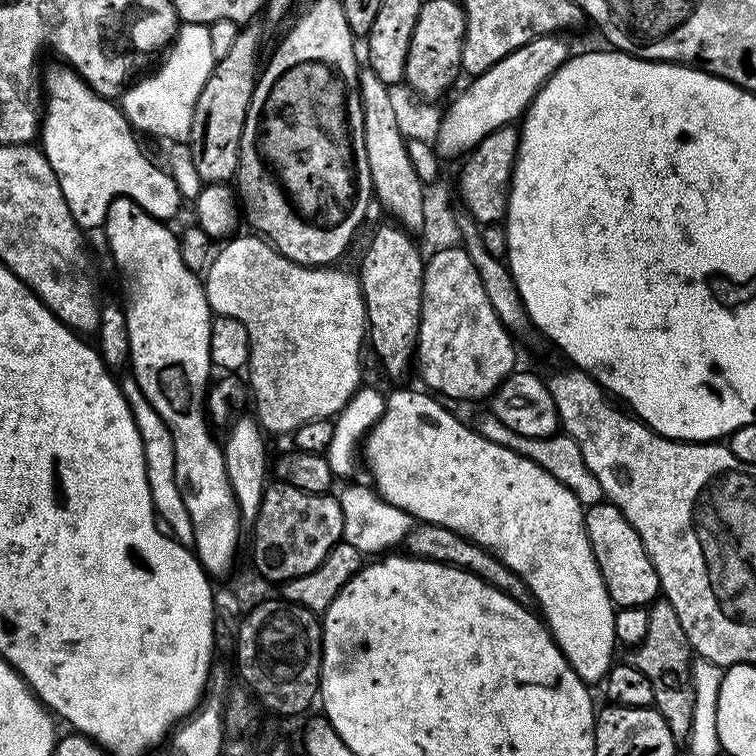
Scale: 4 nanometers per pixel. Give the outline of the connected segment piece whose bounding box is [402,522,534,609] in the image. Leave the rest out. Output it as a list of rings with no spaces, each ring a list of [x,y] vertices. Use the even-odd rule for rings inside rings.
[[[416,522],[402,544],[403,547],[408,547],[405,548],[407,555],[413,556],[416,560],[433,560],[439,564],[451,564],[466,570],[470,574],[482,578],[502,594],[514,598],[514,602],[518,602],[522,607],[527,609],[533,607],[532,592],[526,586],[526,582],[522,582],[522,578],[518,574],[514,574],[514,570],[510,570],[510,566],[503,564],[496,557],[495,552],[489,552],[487,548],[483,548],[482,545],[476,544],[472,540],[467,540],[462,534],[458,534],[446,526]]]

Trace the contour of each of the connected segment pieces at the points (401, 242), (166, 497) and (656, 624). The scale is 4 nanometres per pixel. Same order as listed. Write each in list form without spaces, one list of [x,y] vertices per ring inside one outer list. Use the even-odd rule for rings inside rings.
[[[395,222],[380,224],[360,260],[358,279],[368,319],[367,339],[380,364],[392,376],[404,376],[414,364],[422,314],[425,257],[413,237]]]
[[[133,383],[123,385],[122,391],[131,406],[132,417],[135,418],[135,426],[142,438],[144,461],[147,463],[148,485],[151,488],[153,508],[157,515],[168,522],[172,528],[171,533],[175,539],[183,544],[189,543],[192,538],[192,523],[186,508],[182,504],[181,495],[178,494],[176,479],[174,478],[174,448],[173,438],[164,420],[154,411],[149,402],[139,392]]]
[[[663,598],[652,601],[648,608],[650,626],[646,626],[646,638],[635,645],[631,663],[636,665],[646,678],[650,678],[650,687],[654,690],[654,707],[666,718],[666,726],[670,726],[670,734],[678,742],[687,741],[692,733],[694,716],[694,686],[692,685],[692,666],[694,653],[686,638],[686,630],[682,630],[682,622],[678,622],[678,614],[674,606]]]

